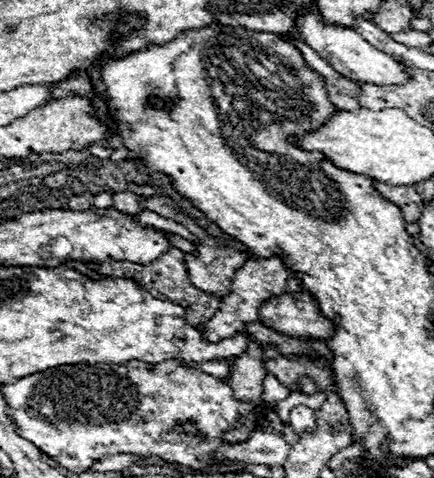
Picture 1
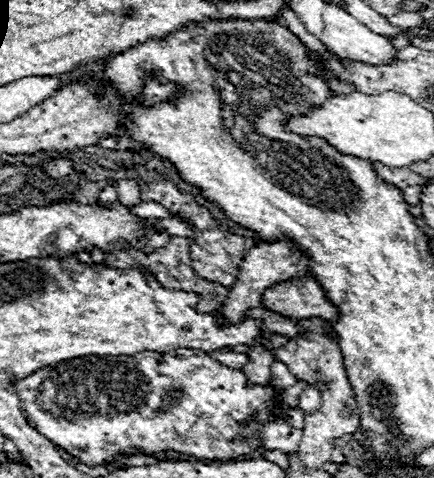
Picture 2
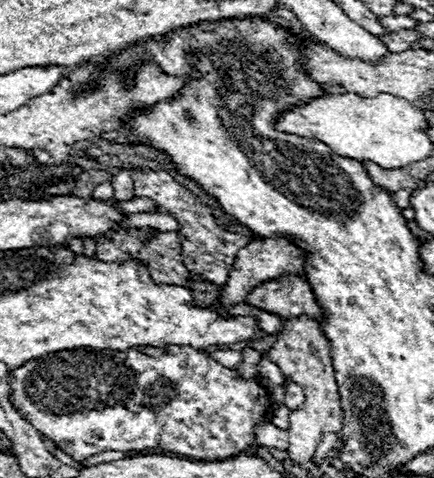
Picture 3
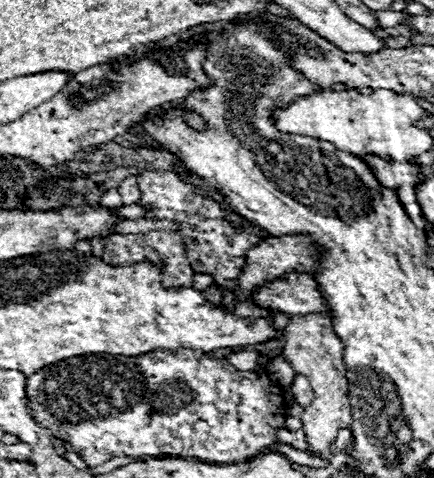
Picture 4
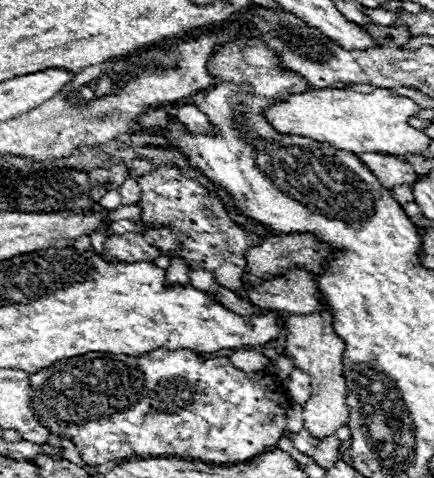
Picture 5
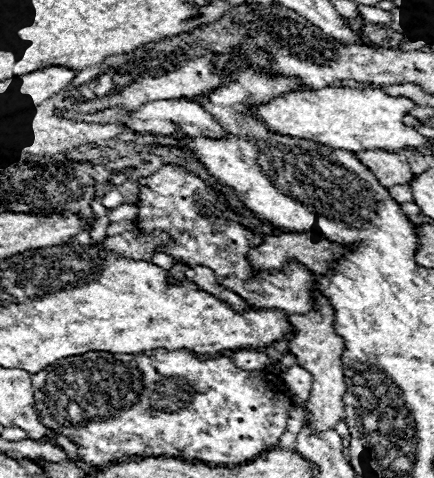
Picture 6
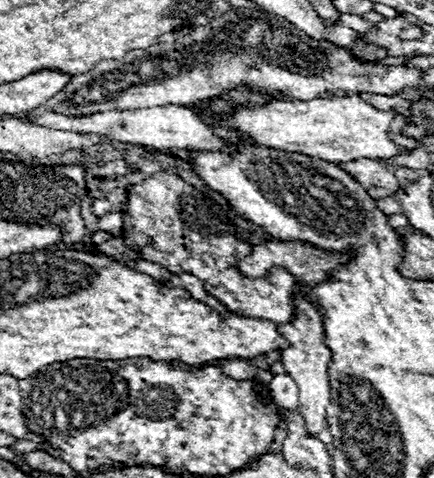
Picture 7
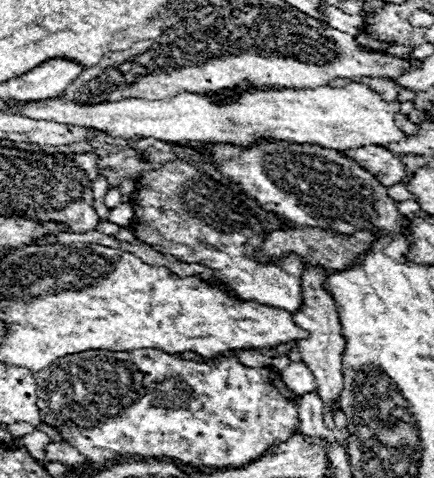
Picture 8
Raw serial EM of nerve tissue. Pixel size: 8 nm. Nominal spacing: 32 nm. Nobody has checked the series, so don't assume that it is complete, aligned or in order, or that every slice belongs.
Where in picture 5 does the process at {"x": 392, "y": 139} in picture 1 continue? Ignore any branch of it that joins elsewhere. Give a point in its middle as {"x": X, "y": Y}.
{"x": 355, "y": 122}

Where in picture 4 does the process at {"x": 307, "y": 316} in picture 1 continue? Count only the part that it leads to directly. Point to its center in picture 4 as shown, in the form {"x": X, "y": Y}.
{"x": 297, "y": 293}

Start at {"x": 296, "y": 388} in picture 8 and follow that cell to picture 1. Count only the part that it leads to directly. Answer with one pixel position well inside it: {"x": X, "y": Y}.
{"x": 303, "y": 419}

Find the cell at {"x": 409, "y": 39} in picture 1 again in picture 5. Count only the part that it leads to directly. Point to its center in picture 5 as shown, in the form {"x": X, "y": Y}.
{"x": 381, "y": 17}

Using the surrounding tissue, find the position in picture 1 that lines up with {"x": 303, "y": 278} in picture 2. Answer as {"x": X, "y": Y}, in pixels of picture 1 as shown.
{"x": 297, "y": 292}

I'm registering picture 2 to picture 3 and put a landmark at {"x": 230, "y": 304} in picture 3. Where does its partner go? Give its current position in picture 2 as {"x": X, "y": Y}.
{"x": 240, "y": 306}

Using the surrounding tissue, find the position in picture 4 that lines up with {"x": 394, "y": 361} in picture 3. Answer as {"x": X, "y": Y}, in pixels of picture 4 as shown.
{"x": 405, "y": 357}

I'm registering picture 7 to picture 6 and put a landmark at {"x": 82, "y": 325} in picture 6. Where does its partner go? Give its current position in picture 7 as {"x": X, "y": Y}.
{"x": 69, "y": 332}

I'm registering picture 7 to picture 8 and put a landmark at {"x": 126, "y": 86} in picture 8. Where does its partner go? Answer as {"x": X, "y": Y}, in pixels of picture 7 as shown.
{"x": 116, "y": 94}

